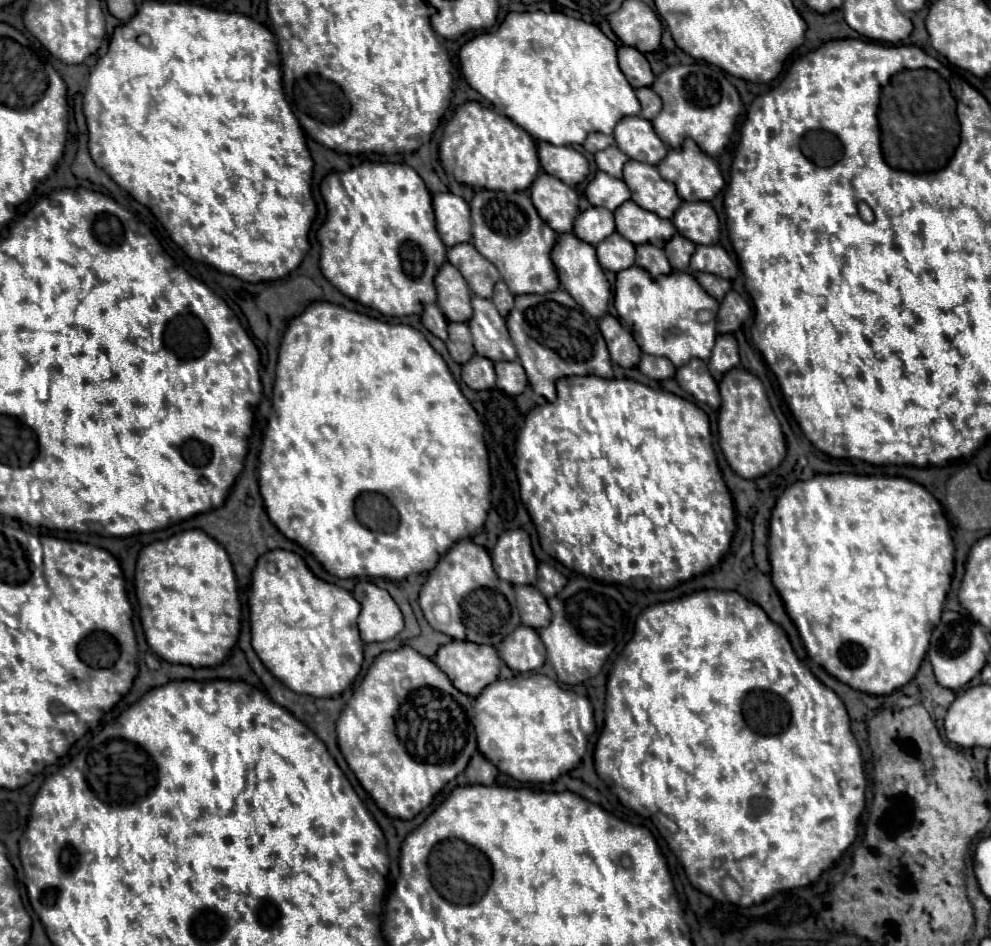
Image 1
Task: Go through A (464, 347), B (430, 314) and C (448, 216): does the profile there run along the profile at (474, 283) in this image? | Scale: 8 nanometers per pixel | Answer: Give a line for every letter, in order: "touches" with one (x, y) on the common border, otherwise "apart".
A: apart
B: apart
C: touches (459, 243)

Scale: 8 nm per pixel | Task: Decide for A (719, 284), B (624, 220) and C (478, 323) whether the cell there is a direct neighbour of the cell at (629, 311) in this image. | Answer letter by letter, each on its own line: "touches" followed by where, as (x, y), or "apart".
A: touches (704, 288)
B: apart
C: apart

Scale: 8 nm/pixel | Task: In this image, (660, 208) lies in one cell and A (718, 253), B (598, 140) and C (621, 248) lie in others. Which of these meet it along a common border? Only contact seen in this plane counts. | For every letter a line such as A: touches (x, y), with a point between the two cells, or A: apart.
A: apart
B: apart
C: apart

